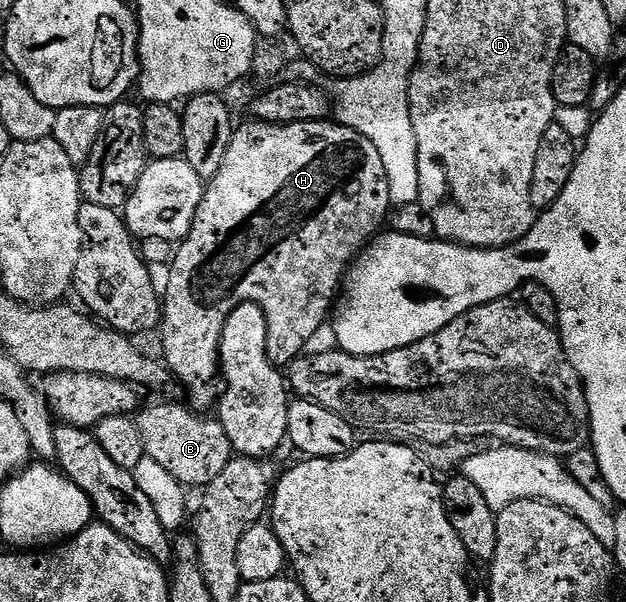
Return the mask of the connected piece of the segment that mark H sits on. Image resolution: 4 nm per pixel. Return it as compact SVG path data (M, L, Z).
M249 121L250 123L239 122L234 128L234 136L232 141L228 145L228 153L224 153L224 162L220 165L220 173L216 173L216 177L212 177L205 184L202 200L200 201L200 209L196 209L196 221L192 221L192 230L186 234L186 238L181 240L177 244L176 250L172 255L172 262L169 264L168 271L170 276L166 279L166 291L164 287L164 298L162 299L162 322L160 324L160 336L162 335L162 355L165 366L169 368L171 372L174 371L182 378L182 383L186 386L186 391L190 394L190 400L188 400L189 406L193 410L199 413L206 413L215 406L216 400L220 395L220 387L214 382L219 382L220 379L220 360L218 358L218 350L220 349L220 341L222 340L222 330L224 325L228 321L228 317L233 311L239 310L243 305L253 305L257 310L263 311L266 314L266 324L270 326L270 332L266 338L266 352L268 357L274 363L274 366L282 369L287 365L294 362L305 352L308 341L312 338L312 333L315 333L316 329L320 328L320 325L324 325L328 322L332 315L332 308L335 306L336 300L340 294L340 288L344 282L344 276L351 263L358 258L360 252L383 230L384 224L387 222L388 216L392 210L392 204L390 201L390 190L388 189L388 173L384 173L384 161L380 158L380 153L376 149L376 145L372 145L372 141L368 141L368 137L364 137L360 133L356 133L356 129L348 129L342 126L337 121L323 121L320 123L259 123L257 121Z

